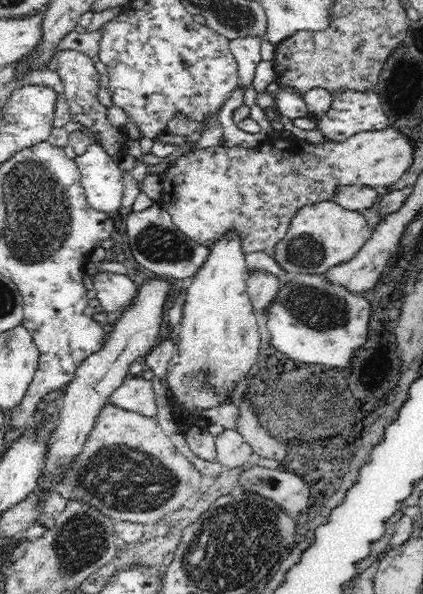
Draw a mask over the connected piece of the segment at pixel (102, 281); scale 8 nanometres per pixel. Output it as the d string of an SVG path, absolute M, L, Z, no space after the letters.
M97 272L93 274L93 286L97 292L100 305L106 312L119 313L136 296L138 286L130 275L112 272Z

